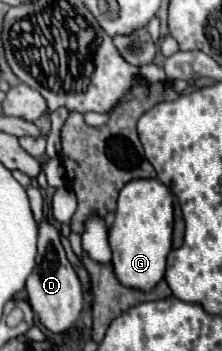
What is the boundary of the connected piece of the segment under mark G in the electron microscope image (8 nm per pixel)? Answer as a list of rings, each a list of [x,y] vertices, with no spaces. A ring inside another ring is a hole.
[[[133,180],[121,188],[115,222],[109,230],[113,270],[117,280],[131,290],[149,292],[165,276],[165,260],[171,250],[173,198],[167,186],[157,180]]]

